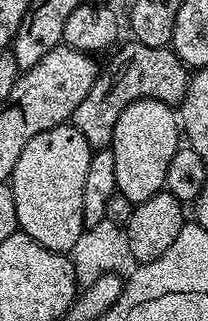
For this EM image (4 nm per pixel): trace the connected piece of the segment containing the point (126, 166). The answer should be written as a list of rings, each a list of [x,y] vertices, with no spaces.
[[[157,99],[129,103],[115,124],[110,146],[117,162],[117,192],[136,206],[157,195],[167,184],[169,159],[181,148],[181,122],[176,110]]]

